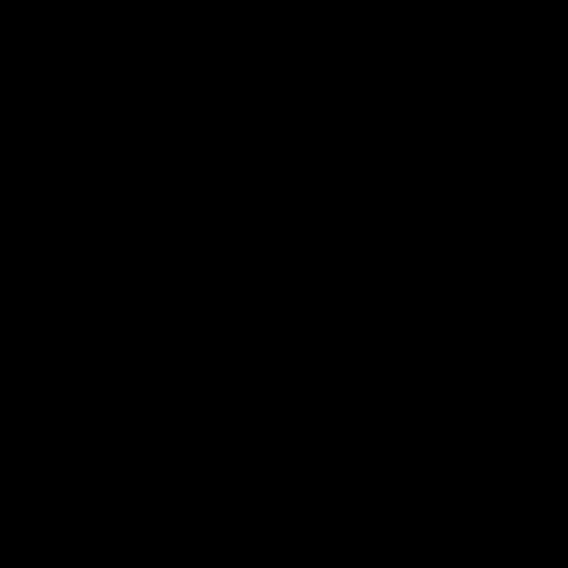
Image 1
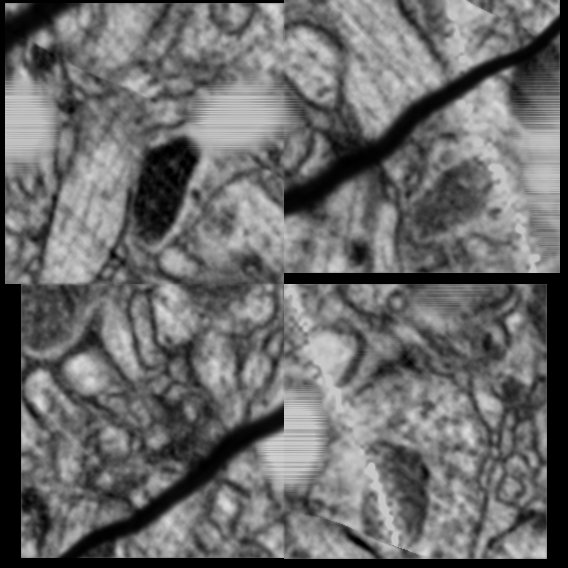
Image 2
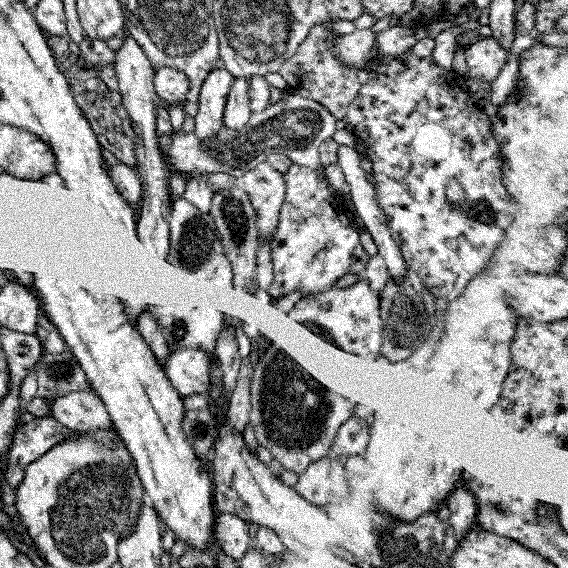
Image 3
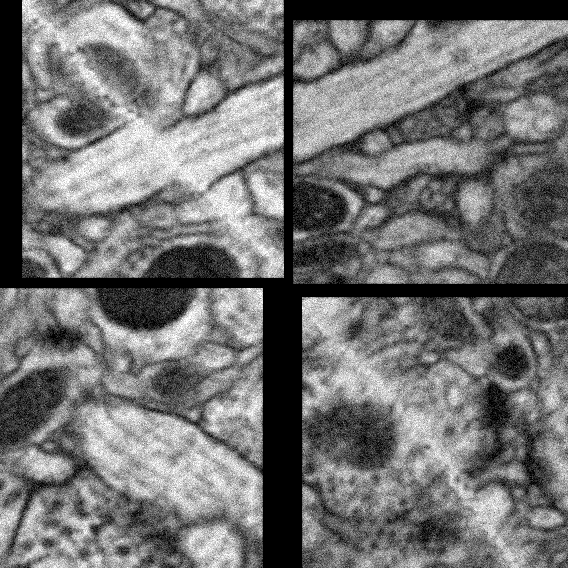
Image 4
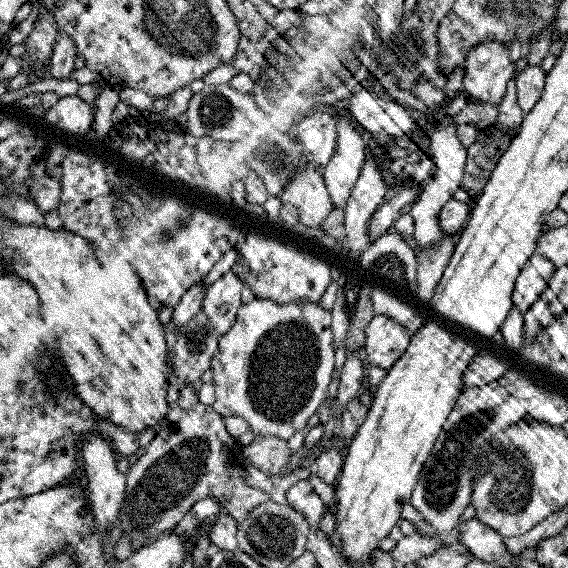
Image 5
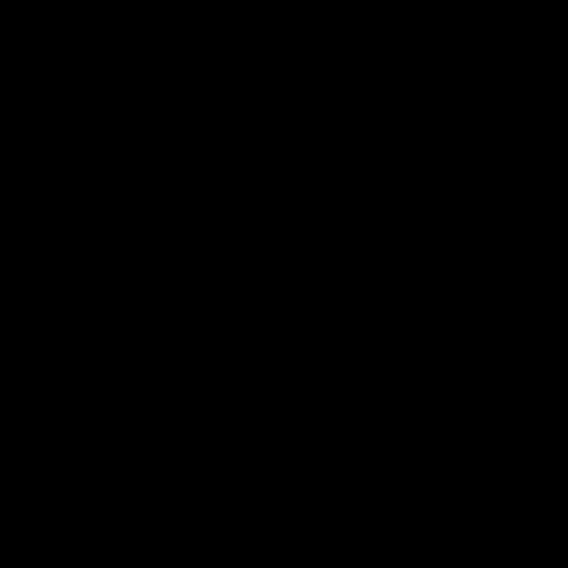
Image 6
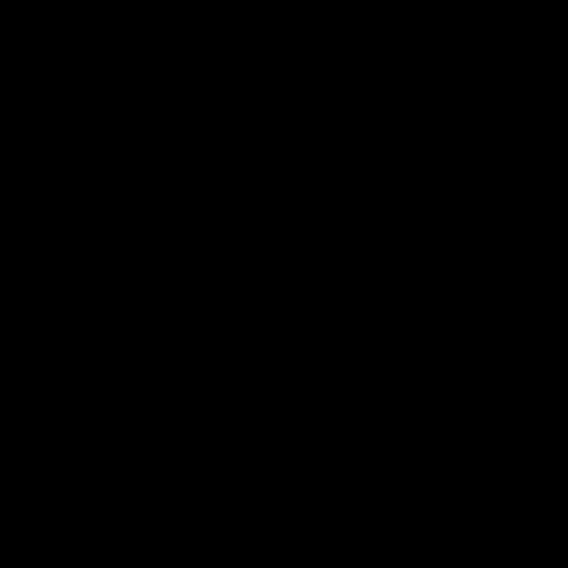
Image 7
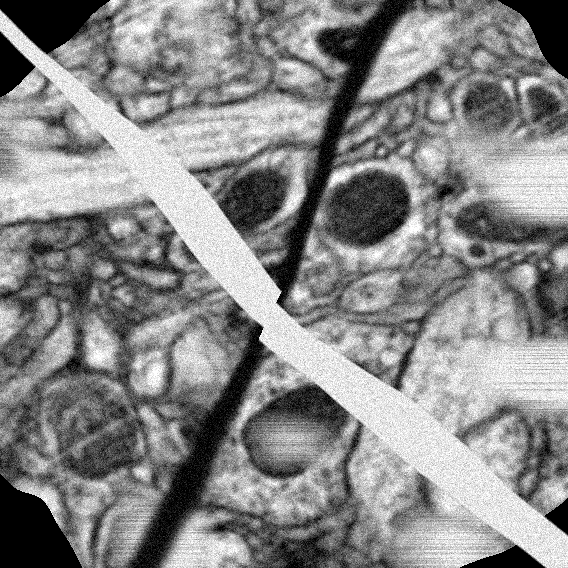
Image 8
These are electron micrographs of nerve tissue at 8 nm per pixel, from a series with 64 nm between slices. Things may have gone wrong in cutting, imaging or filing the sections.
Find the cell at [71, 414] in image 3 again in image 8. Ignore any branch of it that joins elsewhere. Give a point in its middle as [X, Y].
[290, 74]

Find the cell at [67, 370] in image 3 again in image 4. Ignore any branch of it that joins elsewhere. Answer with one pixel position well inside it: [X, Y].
[237, 65]

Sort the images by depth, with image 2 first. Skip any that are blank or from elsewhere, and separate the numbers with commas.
2, 8, 5, 4, 3

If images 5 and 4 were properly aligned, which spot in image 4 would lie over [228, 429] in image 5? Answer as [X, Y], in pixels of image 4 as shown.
[86, 344]

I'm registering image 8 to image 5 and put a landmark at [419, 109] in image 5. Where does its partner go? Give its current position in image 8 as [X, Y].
[66, 307]

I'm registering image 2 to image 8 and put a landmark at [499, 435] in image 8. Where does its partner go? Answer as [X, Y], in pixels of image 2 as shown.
[327, 79]

